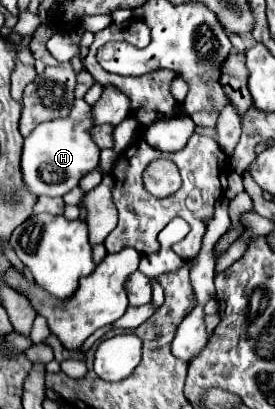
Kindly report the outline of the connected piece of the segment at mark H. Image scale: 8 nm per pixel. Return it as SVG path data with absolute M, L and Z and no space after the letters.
M75 99L66 119L44 121L24 139L22 173L24 183L34 195L62 197L74 189L86 173L98 167L100 149L94 145L94 139L90 135L92 127L92 107L84 99Z

